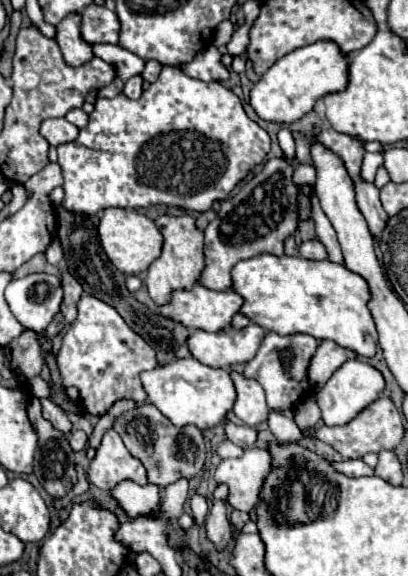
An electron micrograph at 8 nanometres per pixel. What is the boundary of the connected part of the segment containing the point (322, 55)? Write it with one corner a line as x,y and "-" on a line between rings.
317,41
281,57
253,87
249,103
255,113
269,123
291,125
309,113
317,99
327,93
343,91
347,87
347,59
333,41

